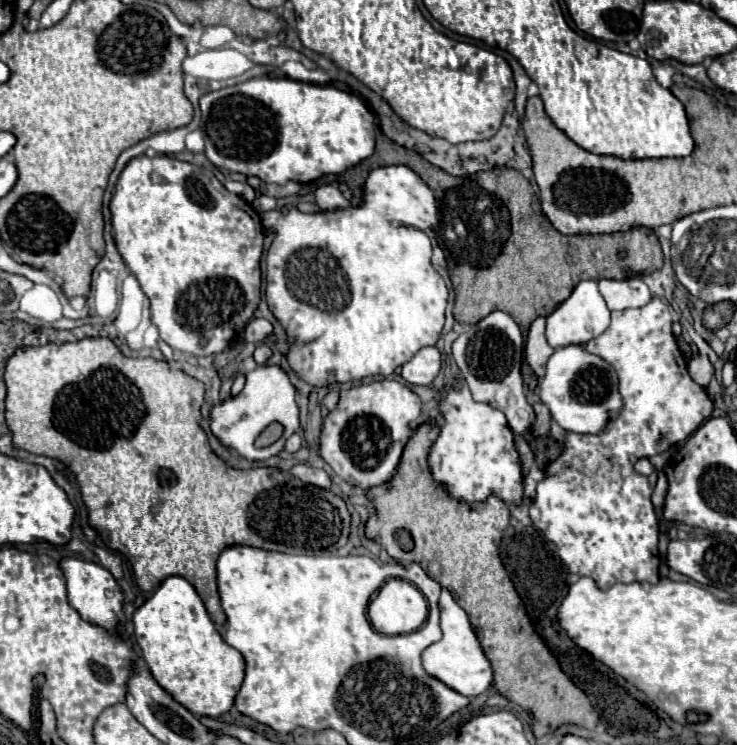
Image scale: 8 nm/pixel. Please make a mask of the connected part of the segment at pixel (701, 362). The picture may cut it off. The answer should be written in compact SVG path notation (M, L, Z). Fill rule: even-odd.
M698 354L698 356L694 356L694 358L688 362L688 372L690 372L690 376L692 376L698 384L708 386L708 382L710 382L712 376L714 376L714 366L712 366L712 362L708 360L708 356Z

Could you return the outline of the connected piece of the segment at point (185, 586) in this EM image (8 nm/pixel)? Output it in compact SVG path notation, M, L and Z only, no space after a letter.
M170 576L166 578L160 588L154 592L150 600L146 600L132 616L134 624L134 638L142 652L142 658L148 664L148 670L152 672L154 680L184 708L188 708L196 716L210 716L218 718L226 714L236 698L236 692L240 690L240 684L244 680L244 658L240 652L236 652L232 646L224 644L222 636L214 628L214 622L210 620L200 596L192 588L188 580L182 576Z

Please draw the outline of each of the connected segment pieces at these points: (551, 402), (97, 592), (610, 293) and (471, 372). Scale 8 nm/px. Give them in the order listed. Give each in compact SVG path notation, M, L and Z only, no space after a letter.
M584 346L558 348L548 358L546 376L540 382L540 400L566 432L596 434L616 412L620 412L616 372L612 372L612 366L600 360L600 356L584 352Z
M70 556L70 558L60 560L60 570L68 584L68 602L72 608L80 612L84 620L100 624L108 632L114 632L116 624L126 624L126 618L122 614L122 590L104 566Z
M628 278L628 280L600 280L600 292L606 300L610 310L626 310L626 308L640 308L652 300L648 286L642 278Z
M492 312L484 320L466 326L466 330L458 336L458 340L452 346L454 360L468 382L468 388L476 402L490 404L498 410L502 410L508 418L510 428L524 436L534 438L532 424L534 424L534 410L528 404L522 388L522 374L520 374L520 362L522 362L522 346L524 338L518 328L518 324L510 318L506 312Z

